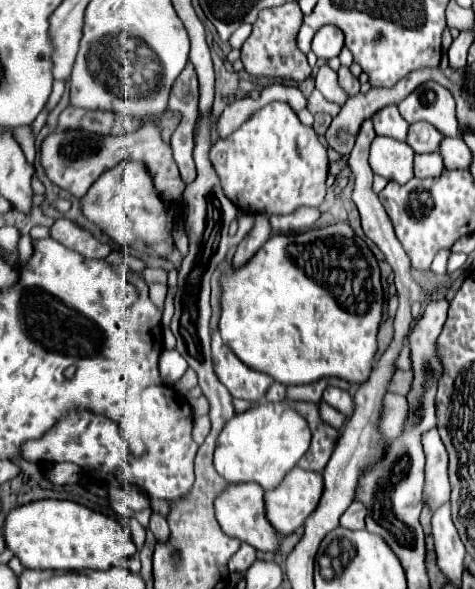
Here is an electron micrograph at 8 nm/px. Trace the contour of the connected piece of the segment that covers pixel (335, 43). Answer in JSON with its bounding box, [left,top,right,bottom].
[311,26,343,60]

